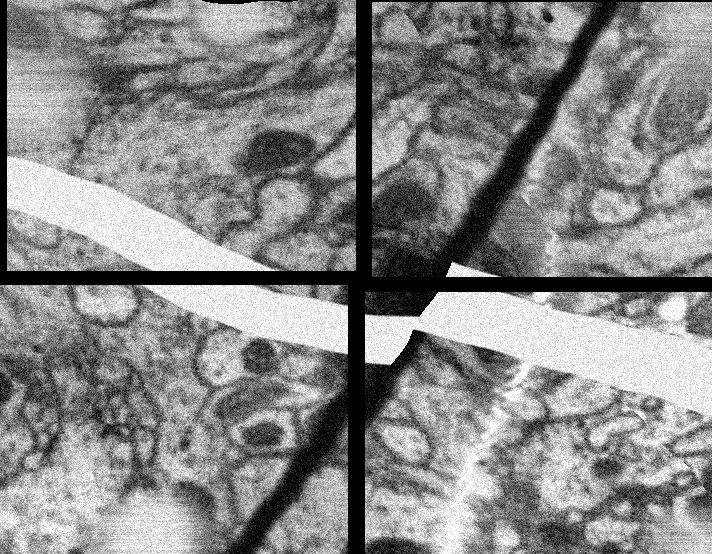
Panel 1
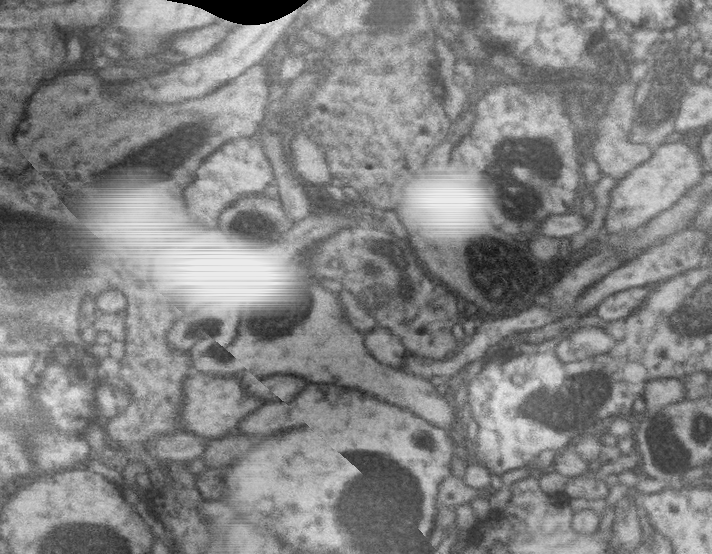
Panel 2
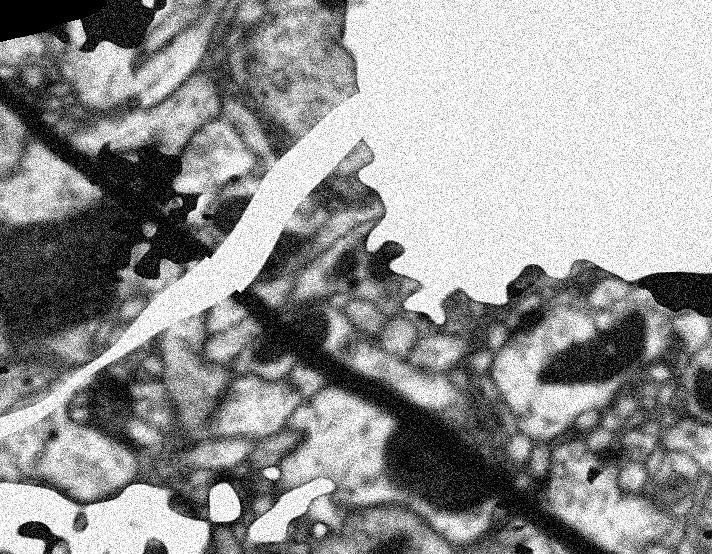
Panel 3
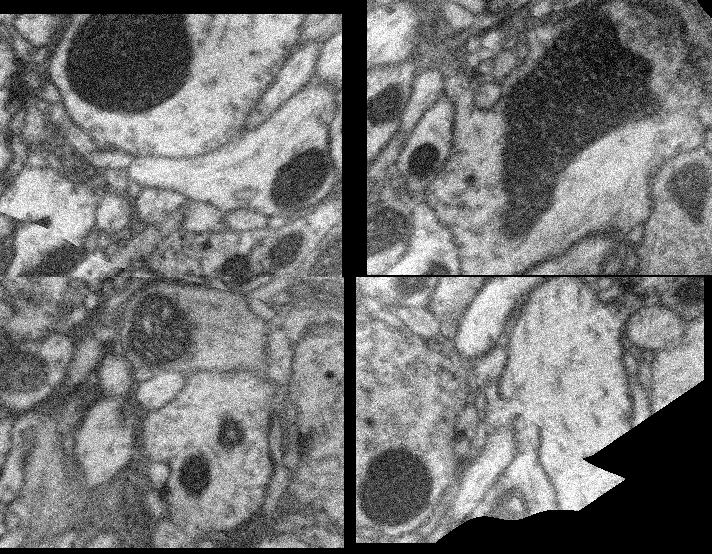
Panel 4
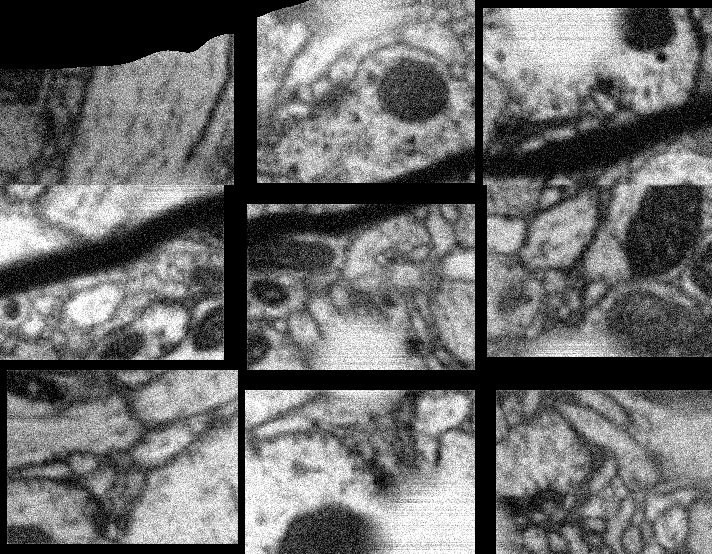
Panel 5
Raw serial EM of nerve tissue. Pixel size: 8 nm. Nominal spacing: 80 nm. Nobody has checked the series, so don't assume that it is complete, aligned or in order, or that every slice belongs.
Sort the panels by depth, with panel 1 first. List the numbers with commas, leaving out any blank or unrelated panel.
1, 2, 3, 4, 5

